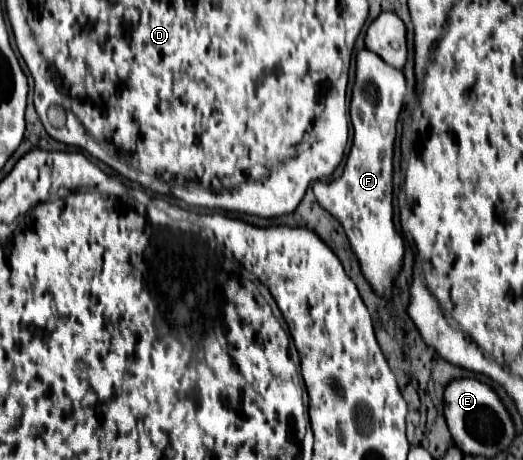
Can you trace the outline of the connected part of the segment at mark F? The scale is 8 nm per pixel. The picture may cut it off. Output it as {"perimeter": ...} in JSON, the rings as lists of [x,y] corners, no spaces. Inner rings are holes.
{"perimeter":[[[368,49],[358,51],[356,81],[350,101],[354,137],[344,173],[332,183],[318,183],[312,187],[316,201],[342,223],[350,245],[360,259],[364,277],[372,283],[374,291],[384,297],[388,297],[390,285],[396,273],[400,273],[404,257],[404,241],[396,233],[392,221],[392,151],[404,95],[406,79],[402,71],[380,61],[380,57]]]}

